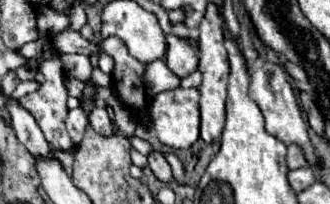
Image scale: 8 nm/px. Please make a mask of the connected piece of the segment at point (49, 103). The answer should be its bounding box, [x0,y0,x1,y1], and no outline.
[21,49,77,151]

